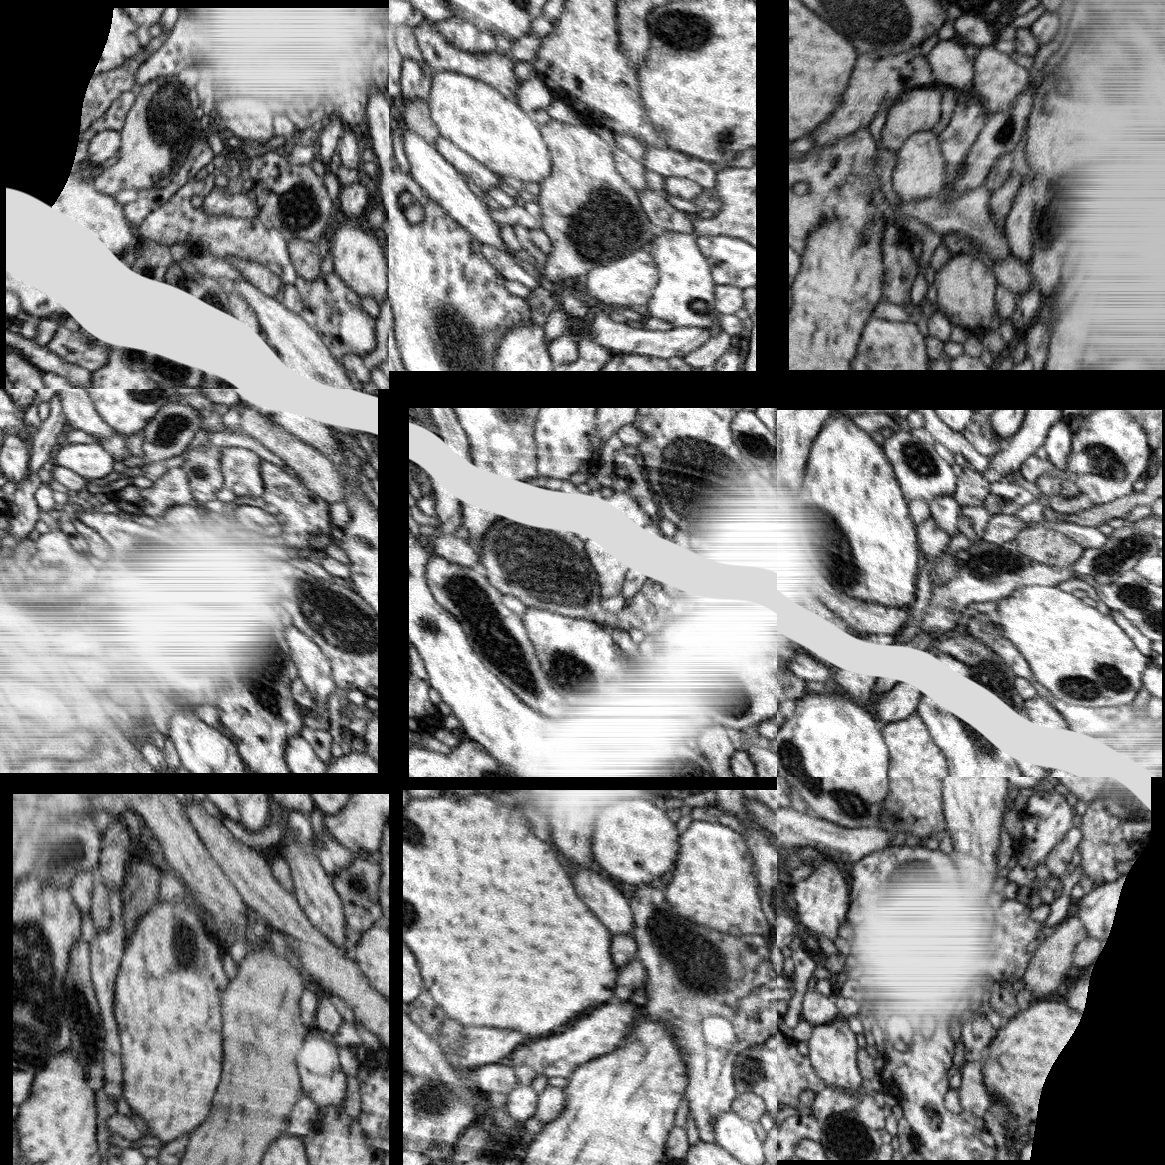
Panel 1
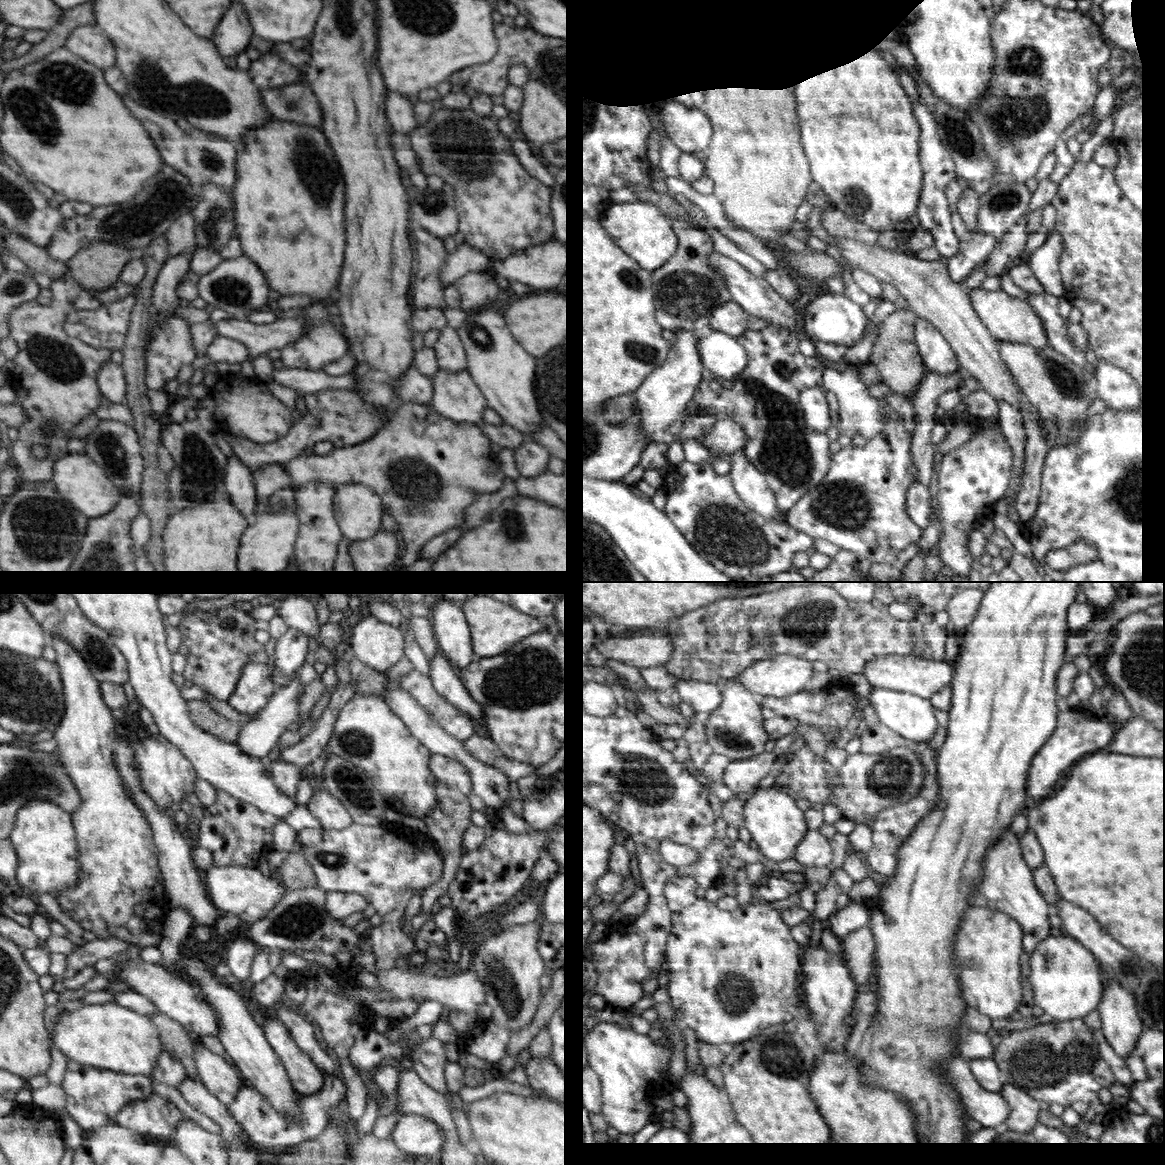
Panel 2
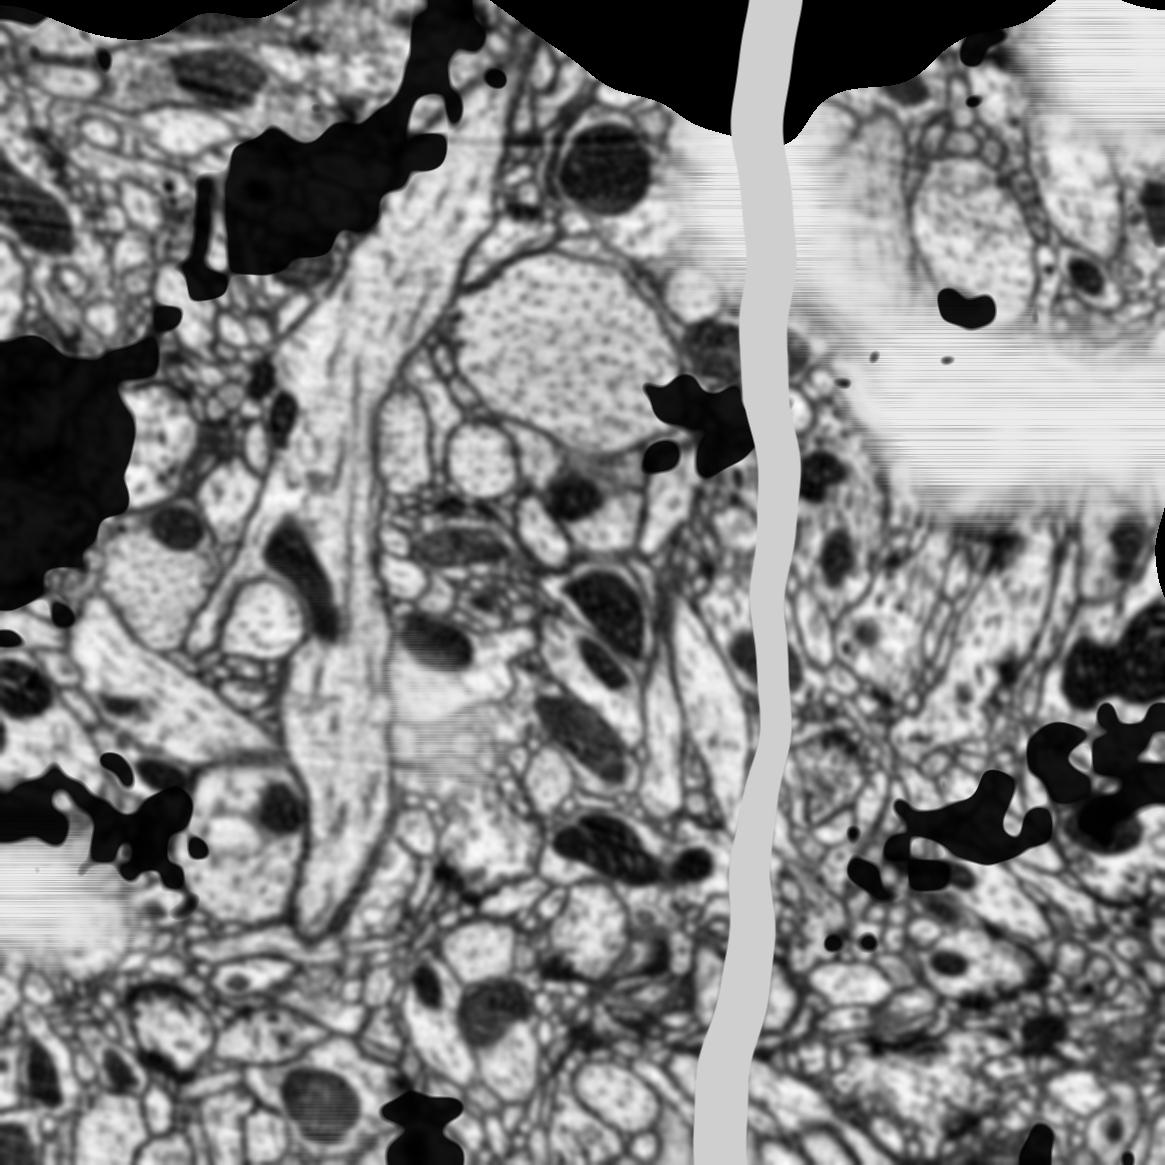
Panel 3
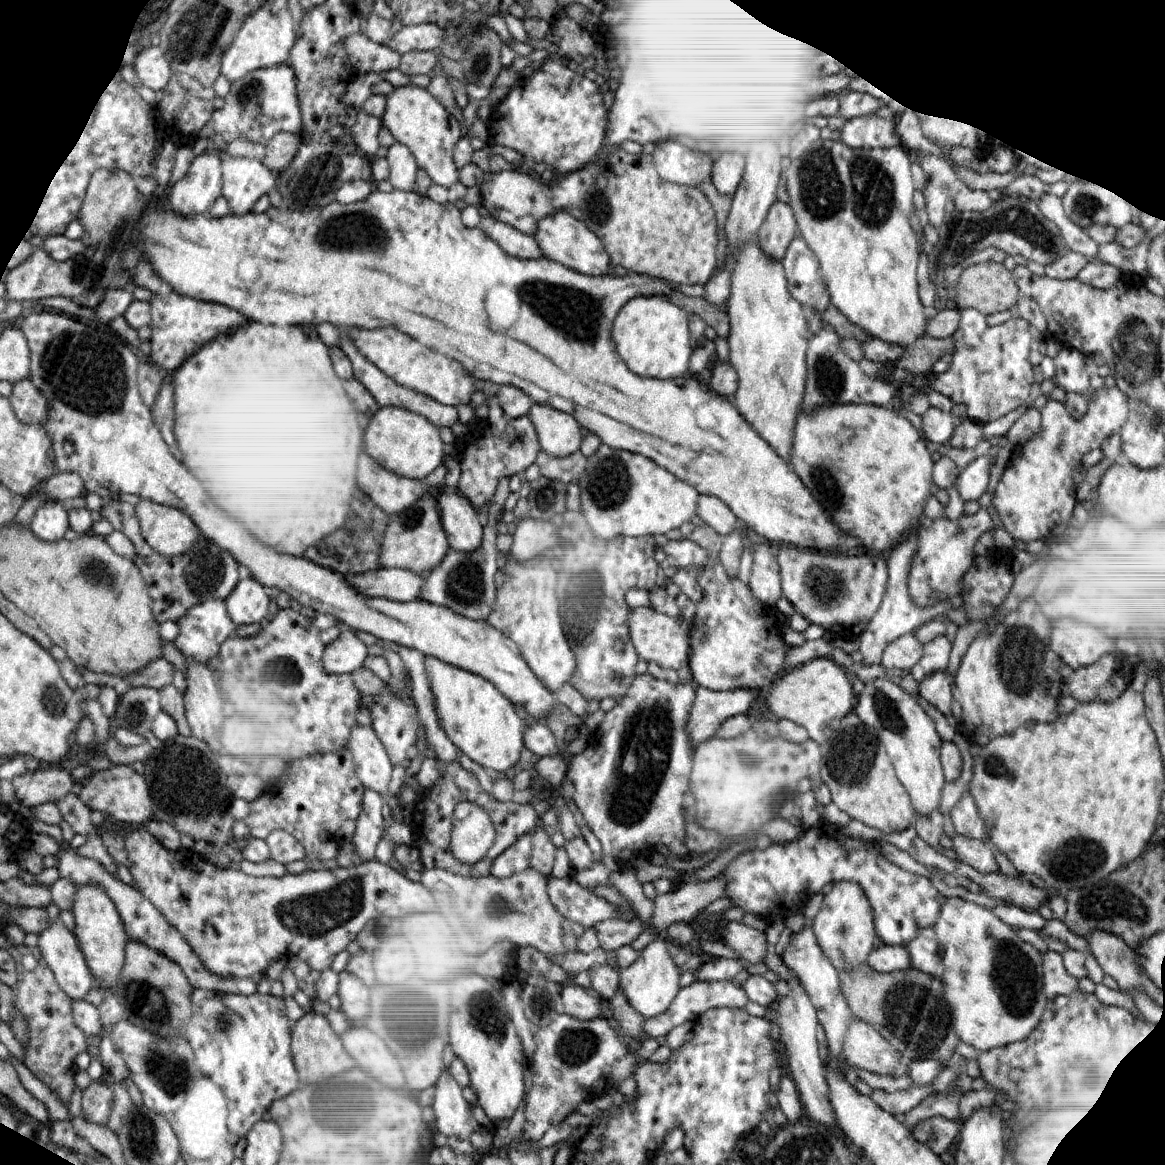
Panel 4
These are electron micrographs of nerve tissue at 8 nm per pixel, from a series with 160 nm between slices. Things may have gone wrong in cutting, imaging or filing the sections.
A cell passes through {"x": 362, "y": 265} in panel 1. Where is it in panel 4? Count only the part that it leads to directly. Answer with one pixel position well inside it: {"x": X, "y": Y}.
{"x": 651, "y": 984}

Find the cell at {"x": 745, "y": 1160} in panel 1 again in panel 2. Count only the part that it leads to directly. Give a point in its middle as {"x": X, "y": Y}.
{"x": 911, "y": 717}

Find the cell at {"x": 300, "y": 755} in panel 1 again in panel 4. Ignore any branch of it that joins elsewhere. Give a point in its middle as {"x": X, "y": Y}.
{"x": 248, "y": 604}

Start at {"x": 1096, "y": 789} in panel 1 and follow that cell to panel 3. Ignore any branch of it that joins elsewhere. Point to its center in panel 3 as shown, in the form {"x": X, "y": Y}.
{"x": 29, "y": 632}

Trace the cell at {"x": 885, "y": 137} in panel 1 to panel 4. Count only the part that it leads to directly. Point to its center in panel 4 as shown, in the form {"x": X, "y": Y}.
{"x": 1083, "y": 687}

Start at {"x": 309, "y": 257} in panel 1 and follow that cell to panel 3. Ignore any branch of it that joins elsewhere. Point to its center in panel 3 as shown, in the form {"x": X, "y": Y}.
{"x": 902, "y": 975}

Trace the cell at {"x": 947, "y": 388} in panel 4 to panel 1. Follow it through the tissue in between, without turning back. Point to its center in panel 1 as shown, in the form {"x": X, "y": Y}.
{"x": 1003, "y": 422}

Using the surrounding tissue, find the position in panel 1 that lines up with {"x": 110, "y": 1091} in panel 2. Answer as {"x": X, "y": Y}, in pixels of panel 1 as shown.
{"x": 481, "y": 69}

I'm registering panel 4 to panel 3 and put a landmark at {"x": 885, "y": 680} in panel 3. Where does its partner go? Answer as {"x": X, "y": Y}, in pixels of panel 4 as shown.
{"x": 345, "y": 834}

